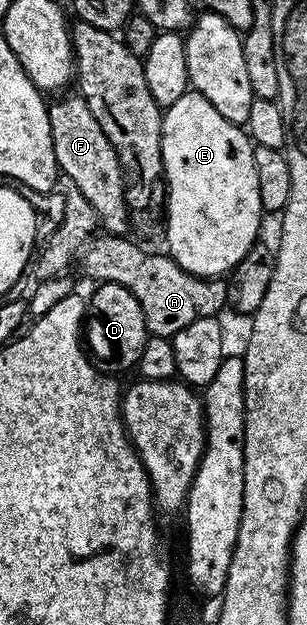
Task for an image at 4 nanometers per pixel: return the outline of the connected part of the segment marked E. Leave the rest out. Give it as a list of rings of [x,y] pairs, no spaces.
[[[187,89],[184,97],[176,101],[168,108],[165,108],[162,117],[162,164],[164,165],[164,175],[166,176],[166,209],[164,212],[164,240],[170,248],[168,254],[174,262],[178,263],[188,273],[201,275],[203,277],[222,277],[233,271],[234,266],[241,261],[244,253],[252,249],[254,244],[259,242],[258,230],[262,227],[264,212],[260,201],[260,181],[256,181],[256,161],[254,160],[255,144],[249,134],[239,124],[228,121],[216,113],[216,105],[208,101],[198,91]]]

